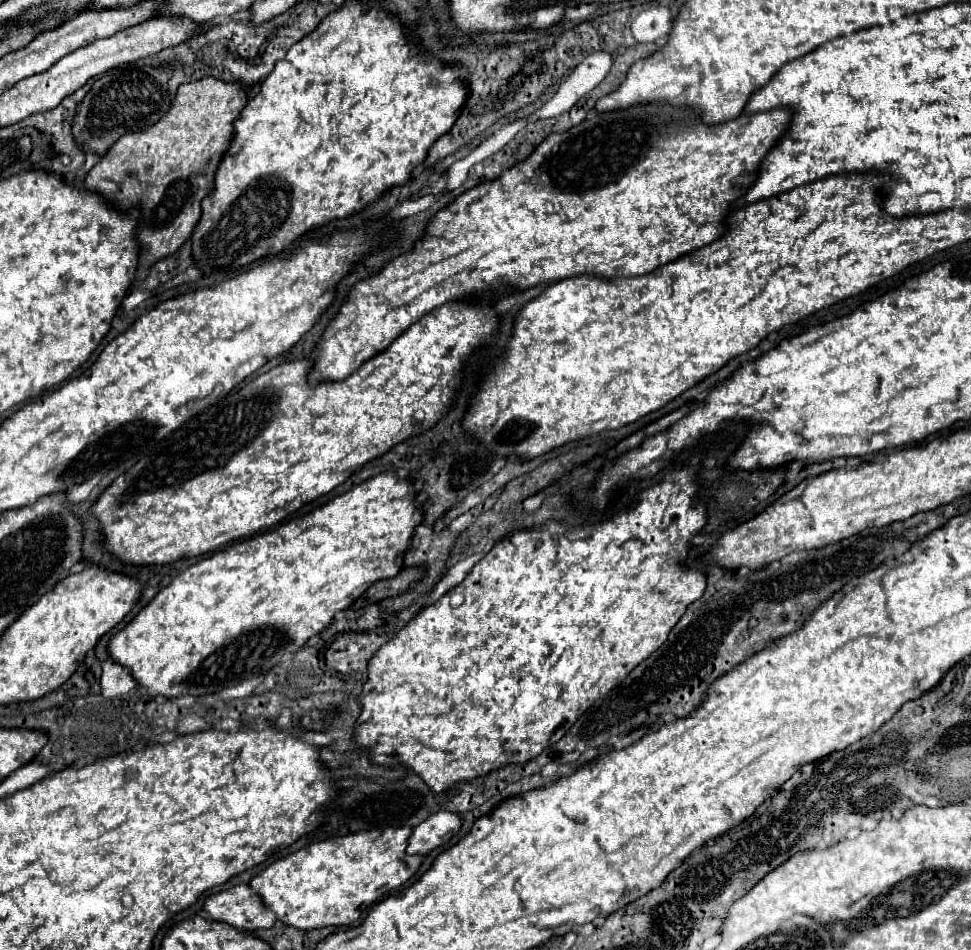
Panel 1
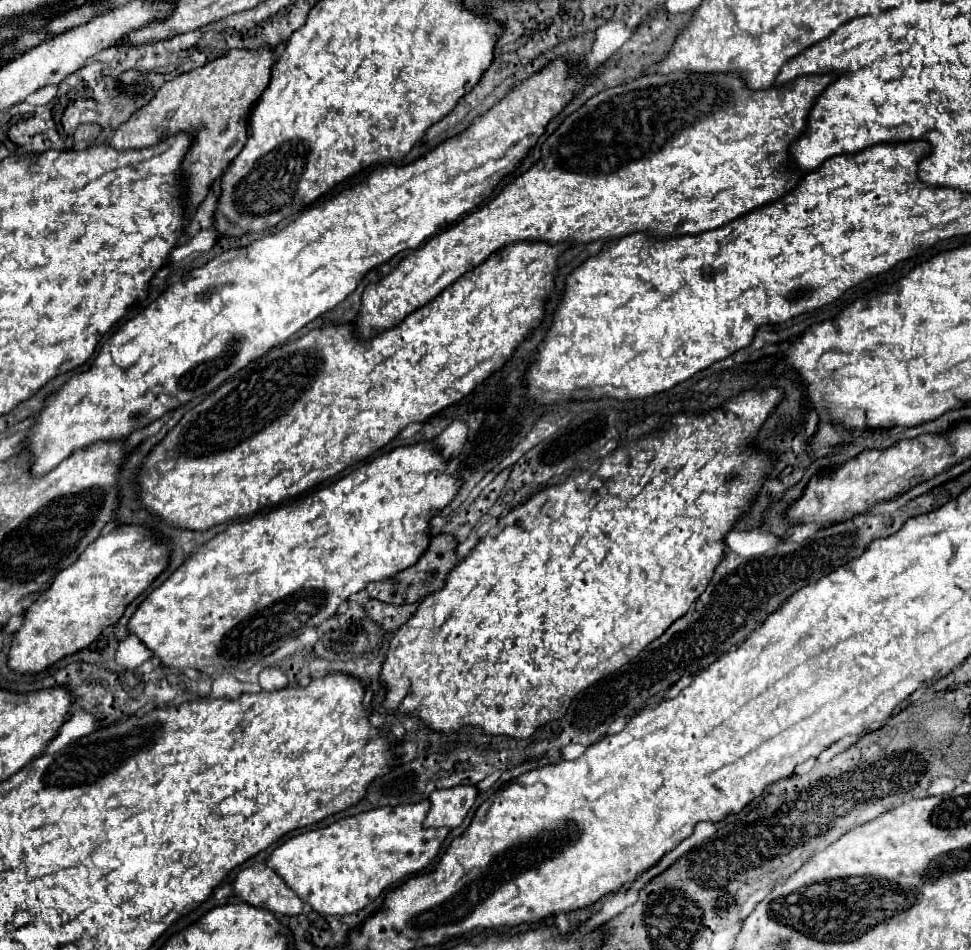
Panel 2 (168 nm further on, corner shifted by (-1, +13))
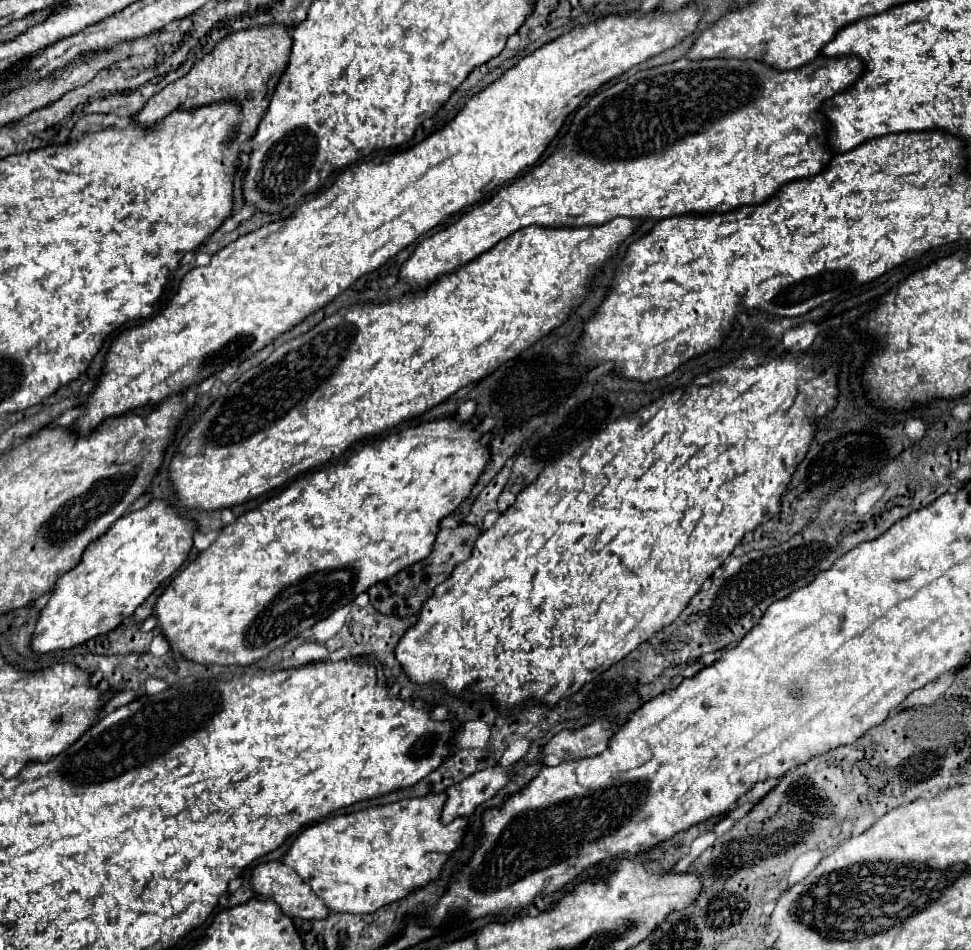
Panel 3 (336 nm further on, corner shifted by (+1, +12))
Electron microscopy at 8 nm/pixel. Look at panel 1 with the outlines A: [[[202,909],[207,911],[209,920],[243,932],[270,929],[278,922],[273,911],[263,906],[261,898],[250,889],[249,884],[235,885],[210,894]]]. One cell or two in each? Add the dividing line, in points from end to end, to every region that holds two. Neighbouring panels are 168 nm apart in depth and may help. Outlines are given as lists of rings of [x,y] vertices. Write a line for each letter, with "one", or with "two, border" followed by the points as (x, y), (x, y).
A: one

